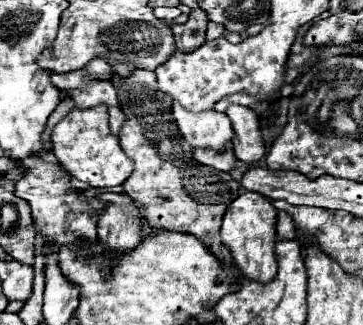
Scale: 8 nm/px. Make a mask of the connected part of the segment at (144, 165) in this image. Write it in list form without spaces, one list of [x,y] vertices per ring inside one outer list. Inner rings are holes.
[[[134,70],[118,88],[118,102],[128,116],[120,130],[122,148],[134,160],[134,170],[122,184],[124,192],[142,206],[152,228],[194,234],[222,264],[230,266],[232,254],[220,240],[220,224],[230,202],[242,192],[240,182],[228,172],[194,162],[194,148],[174,126],[172,98],[158,90],[152,70]],[[162,196],[168,196],[168,200],[162,200]]]

